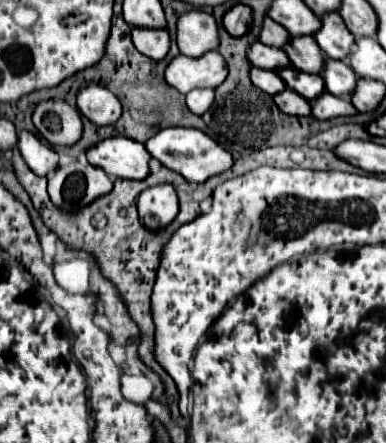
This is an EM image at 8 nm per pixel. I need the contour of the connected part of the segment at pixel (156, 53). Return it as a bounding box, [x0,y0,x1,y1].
[132,29,170,61]

